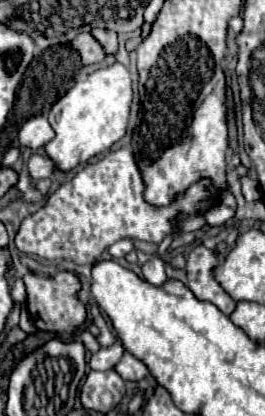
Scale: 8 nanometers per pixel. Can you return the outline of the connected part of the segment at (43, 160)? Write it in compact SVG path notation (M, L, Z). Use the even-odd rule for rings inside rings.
M33 153L27 161L27 171L29 171L33 181L39 181L39 179L51 177L55 173L55 165L51 165L51 159L47 155Z

